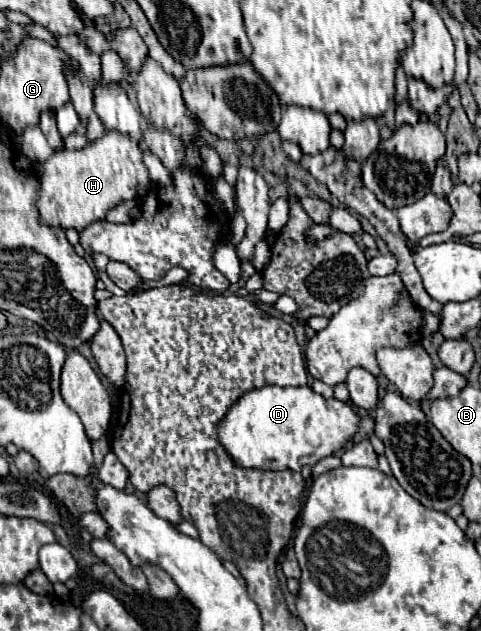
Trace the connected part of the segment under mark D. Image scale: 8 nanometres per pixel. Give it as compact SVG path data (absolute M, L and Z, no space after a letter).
M254 388L240 396L218 424L218 440L240 468L258 470L296 470L314 466L326 456L336 454L356 434L360 418L336 398L322 398L312 388Z

